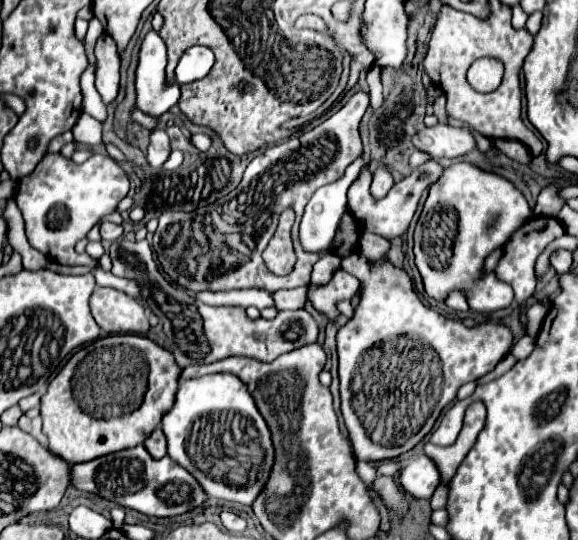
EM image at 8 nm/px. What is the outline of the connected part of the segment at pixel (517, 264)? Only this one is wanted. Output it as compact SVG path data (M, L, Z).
M530 217L516 233L510 235L510 239L502 245L502 255L498 259L498 265L494 269L496 277L504 283L508 283L514 289L515 301L522 305L524 299L532 297L534 289L536 289L536 277L534 277L534 263L536 257L546 249L548 243L552 243L554 239L562 237L562 225L558 223L558 219L554 217Z

